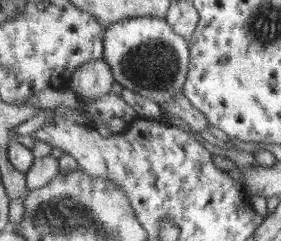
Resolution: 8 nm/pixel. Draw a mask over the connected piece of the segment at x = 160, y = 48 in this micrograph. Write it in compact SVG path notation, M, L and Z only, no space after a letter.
M125 18L105 28L103 60L111 66L116 81L160 105L183 93L190 59L188 38L176 34L165 18Z

